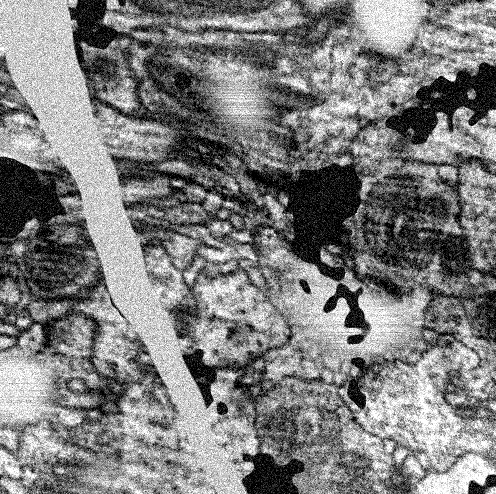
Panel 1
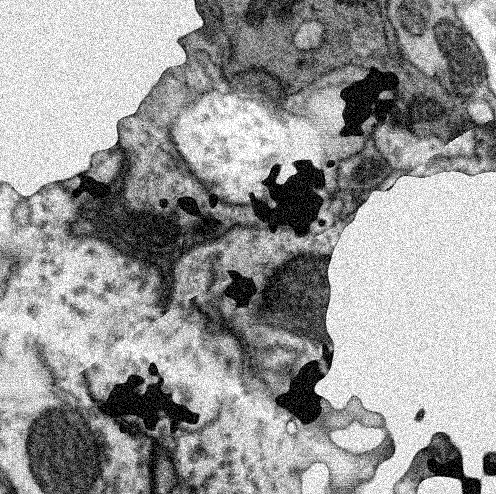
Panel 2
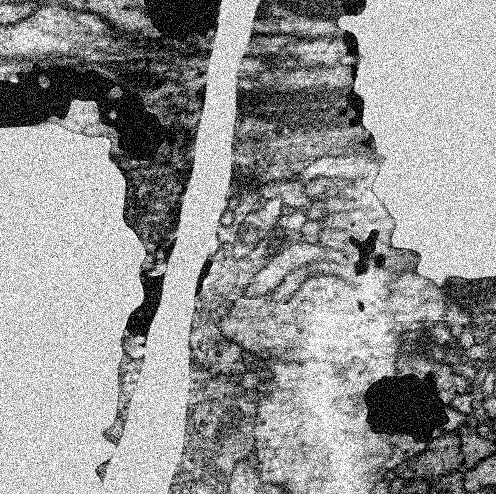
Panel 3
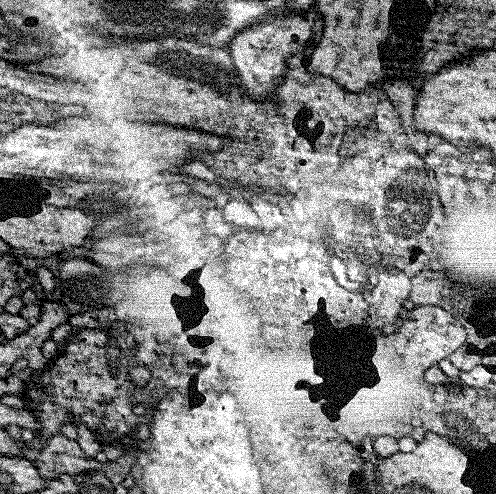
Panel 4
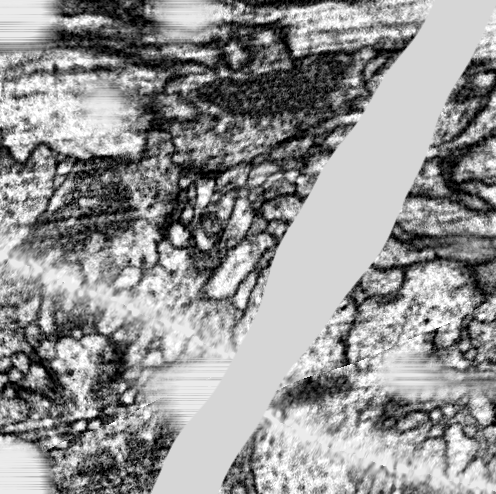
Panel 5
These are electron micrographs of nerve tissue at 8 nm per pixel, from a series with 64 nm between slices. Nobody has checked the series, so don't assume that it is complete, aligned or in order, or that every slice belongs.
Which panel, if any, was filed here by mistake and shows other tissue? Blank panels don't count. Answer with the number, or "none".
2

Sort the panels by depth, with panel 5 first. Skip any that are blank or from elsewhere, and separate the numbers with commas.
5, 3, 1, 4

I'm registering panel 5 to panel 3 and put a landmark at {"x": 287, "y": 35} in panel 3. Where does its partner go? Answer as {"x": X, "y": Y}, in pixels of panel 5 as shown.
{"x": 245, "y": 25}

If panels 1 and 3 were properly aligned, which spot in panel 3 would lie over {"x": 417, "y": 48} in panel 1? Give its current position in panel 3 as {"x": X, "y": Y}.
{"x": 104, "y": 44}

